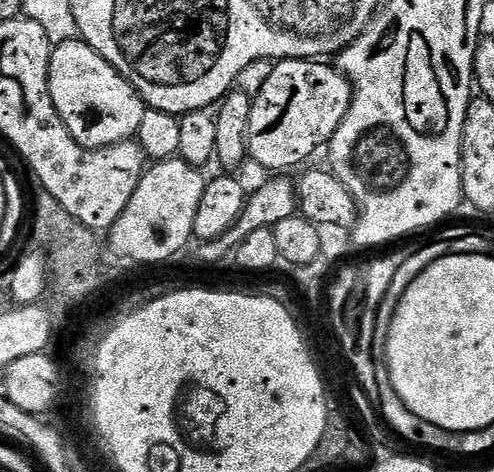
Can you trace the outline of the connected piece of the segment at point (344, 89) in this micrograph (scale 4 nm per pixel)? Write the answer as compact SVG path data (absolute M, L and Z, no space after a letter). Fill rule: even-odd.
M290 59L289 61L277 61L267 70L262 91L258 91L252 97L250 107L250 127L246 127L246 143L248 144L248 157L256 160L268 171L288 171L295 165L303 163L307 157L312 157L316 149L323 150L332 140L334 131L346 119L346 111L350 111L352 102L352 84L339 68L330 66L323 60L303 61L302 59Z

